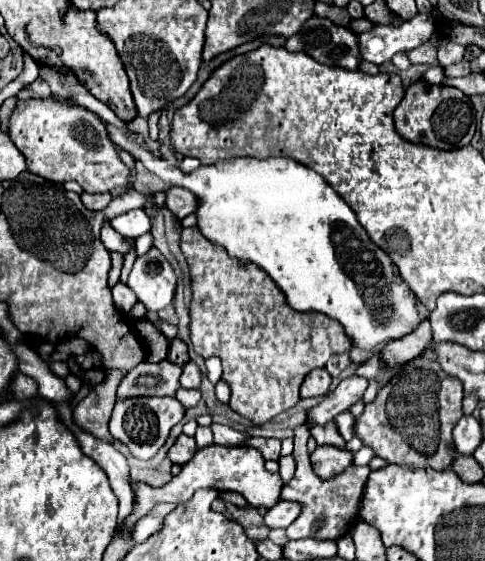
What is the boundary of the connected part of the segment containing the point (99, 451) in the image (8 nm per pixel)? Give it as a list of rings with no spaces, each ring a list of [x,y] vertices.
[[[57,403],[57,411],[61,415],[61,421],[69,425],[75,433],[75,437],[81,443],[81,449],[85,455],[93,457],[95,463],[107,473],[113,493],[119,499],[119,517],[117,517],[117,531],[121,529],[123,521],[131,515],[131,509],[135,507],[135,491],[131,489],[129,481],[129,463],[123,453],[119,453],[113,445],[107,441],[95,441],[89,433],[83,433],[73,421],[71,421],[71,403]]]

